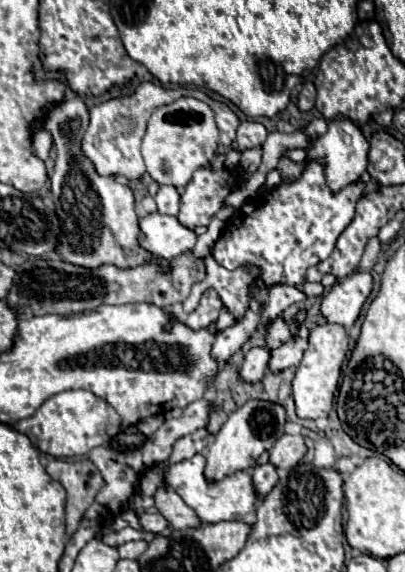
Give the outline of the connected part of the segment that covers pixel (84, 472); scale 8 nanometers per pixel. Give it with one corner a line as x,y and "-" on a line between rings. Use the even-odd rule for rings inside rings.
51,459
47,473
59,481
67,491
67,537
71,539
77,531
85,511
95,499
95,493
103,487
99,469
89,459
83,461
63,461

